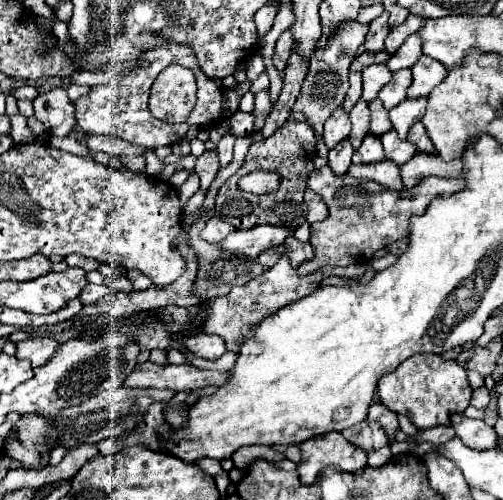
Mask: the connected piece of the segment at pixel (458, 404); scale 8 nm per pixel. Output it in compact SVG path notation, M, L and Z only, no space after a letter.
M419 353L405 359L393 373L381 377L377 391L385 407L409 417L419 431L437 425L451 425L449 417L453 413L463 413L473 395L467 381L467 371L457 361L441 359L435 353Z

